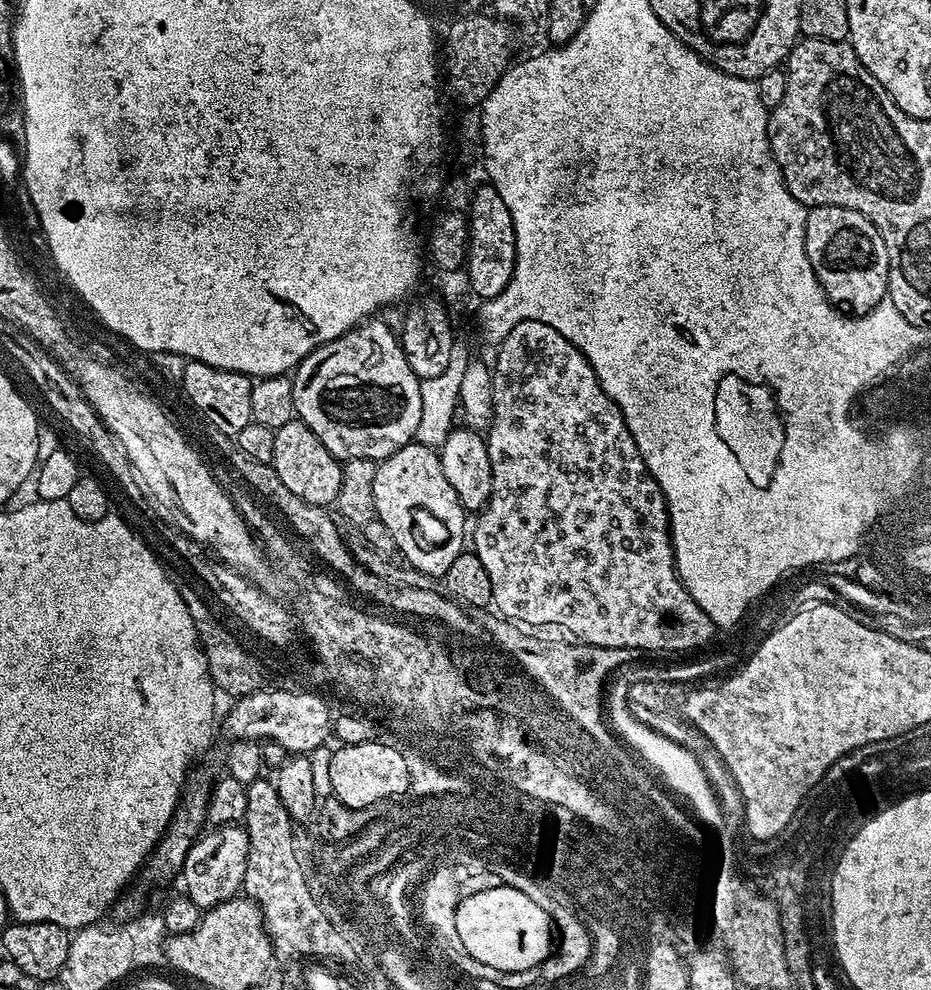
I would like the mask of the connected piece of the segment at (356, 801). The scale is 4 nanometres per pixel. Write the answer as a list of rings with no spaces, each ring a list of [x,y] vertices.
[[[373,738],[361,744],[340,746],[333,751],[330,762],[332,796],[348,807],[364,808],[386,801],[387,793],[395,793],[405,785],[405,767],[402,766],[402,752],[399,747],[379,744]]]

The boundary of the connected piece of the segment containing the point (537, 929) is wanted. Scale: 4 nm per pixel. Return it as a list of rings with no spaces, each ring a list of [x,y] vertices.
[[[514,888],[471,894],[456,910],[456,932],[470,958],[493,970],[524,971],[538,967],[554,948],[554,925],[546,911]]]

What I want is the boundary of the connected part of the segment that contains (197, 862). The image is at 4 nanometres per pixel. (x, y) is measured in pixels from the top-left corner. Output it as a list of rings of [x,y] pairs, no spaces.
[[[223,825],[209,829],[187,851],[186,862],[183,863],[180,875],[185,886],[185,895],[202,910],[233,899],[244,884],[248,853],[249,836],[241,825]]]

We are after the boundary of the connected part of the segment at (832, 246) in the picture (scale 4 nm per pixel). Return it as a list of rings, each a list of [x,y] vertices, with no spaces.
[[[838,206],[811,209],[806,222],[806,258],[810,258],[810,266],[814,266],[814,274],[828,301],[845,314],[868,312],[888,295],[888,255],[882,234],[854,210]]]

